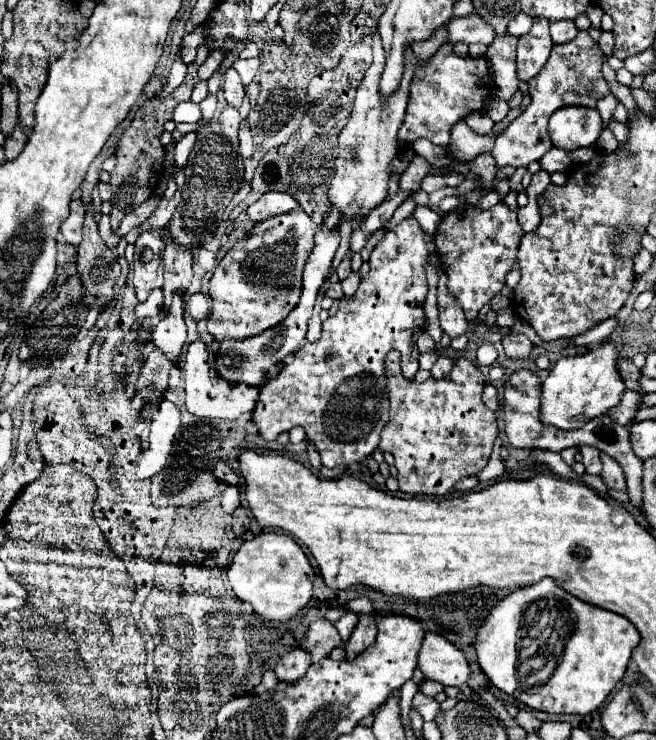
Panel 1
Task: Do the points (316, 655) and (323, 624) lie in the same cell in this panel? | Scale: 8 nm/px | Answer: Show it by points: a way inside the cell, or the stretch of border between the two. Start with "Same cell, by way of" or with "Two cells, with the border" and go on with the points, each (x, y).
Same cell, by way of (321, 645)

